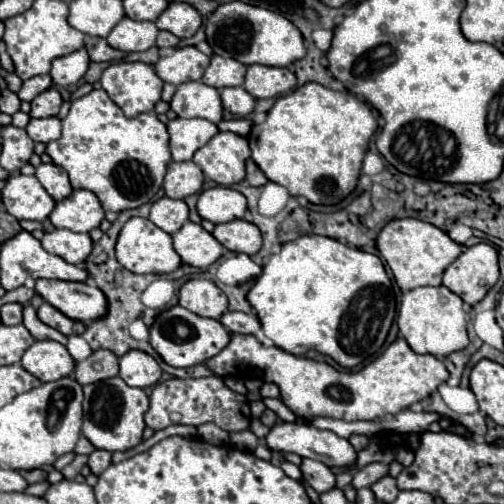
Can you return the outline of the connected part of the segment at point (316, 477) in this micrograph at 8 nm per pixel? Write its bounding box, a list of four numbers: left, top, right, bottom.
[300,459,336,495]

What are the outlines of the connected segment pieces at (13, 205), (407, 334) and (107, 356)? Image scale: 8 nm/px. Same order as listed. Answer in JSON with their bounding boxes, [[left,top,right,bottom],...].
[[2,175,56,221],[396,285,468,359],[76,349,118,385]]

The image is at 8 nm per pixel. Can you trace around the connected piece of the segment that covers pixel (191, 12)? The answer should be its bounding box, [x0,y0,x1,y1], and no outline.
[156,3,202,39]

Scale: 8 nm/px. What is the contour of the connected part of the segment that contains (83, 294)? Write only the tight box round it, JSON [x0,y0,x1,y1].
[36,279,108,323]

